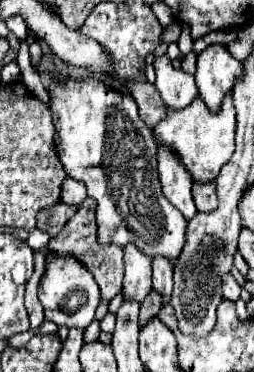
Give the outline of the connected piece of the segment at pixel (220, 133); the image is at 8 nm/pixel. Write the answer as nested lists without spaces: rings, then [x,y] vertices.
[[[226,94],[222,100],[220,112],[212,112],[200,96],[182,110],[166,108],[164,118],[154,128],[156,138],[162,144],[168,144],[176,150],[182,164],[186,164],[188,172],[192,174],[194,182],[208,182],[218,176],[218,170],[232,158],[234,154],[234,134],[236,134],[236,114],[232,104],[232,94]]]

